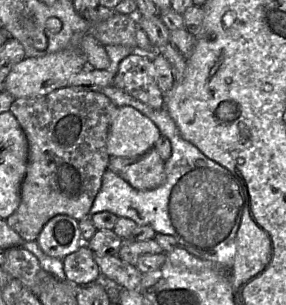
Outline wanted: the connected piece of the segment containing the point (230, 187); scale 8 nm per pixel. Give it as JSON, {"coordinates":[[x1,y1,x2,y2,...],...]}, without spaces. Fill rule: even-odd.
{"coordinates":[[114,85,104,87,100,92,105,94,117,107,132,106,152,120,158,126,162,135,169,139,172,153,165,162,165,179,163,183,152,190,137,190,116,173,106,169,102,177,100,191,88,215,110,211,118,217,130,218,137,225,149,225,157,233,169,234,175,237,179,246,196,257,231,269,236,252,236,234,245,208,245,195,237,177,217,162,209,159,196,146,186,141,181,136,166,107,154,109]]}

